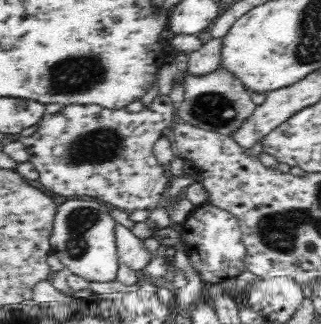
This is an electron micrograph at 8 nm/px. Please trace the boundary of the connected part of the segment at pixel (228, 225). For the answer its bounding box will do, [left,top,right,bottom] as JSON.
[182,202,246,286]

